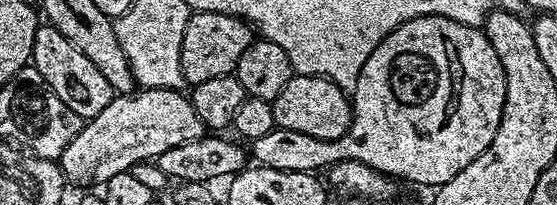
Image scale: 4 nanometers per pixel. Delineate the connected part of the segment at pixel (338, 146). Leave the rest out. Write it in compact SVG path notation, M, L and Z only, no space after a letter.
M423 16L397 26L386 38L382 38L382 42L378 42L374 54L370 54L370 58L366 58L366 66L362 66L360 77L356 83L356 91L351 93L350 96L352 121L348 127L348 133L342 139L309 140L307 138L297 138L290 130L285 128L275 128L270 130L270 134L265 134L263 138L251 141L248 152L257 165L273 168L274 170L316 174L321 171L320 167L323 169L325 166L337 164L340 160L357 160L400 182L409 180L412 184L439 186L450 182L450 178L454 178L454 174L458 174L458 170L466 170L466 166L470 166L470 162L474 162L474 158L478 158L478 154L482 154L482 150L486 150L486 146L490 146L490 142L494 142L494 134L498 134L498 122L502 118L502 106L505 98L506 78L502 70L502 62L498 62L498 54L494 54L494 46L490 46L490 42L481 29L471 28L469 24L463 24L462 22L454 22L450 18Z

